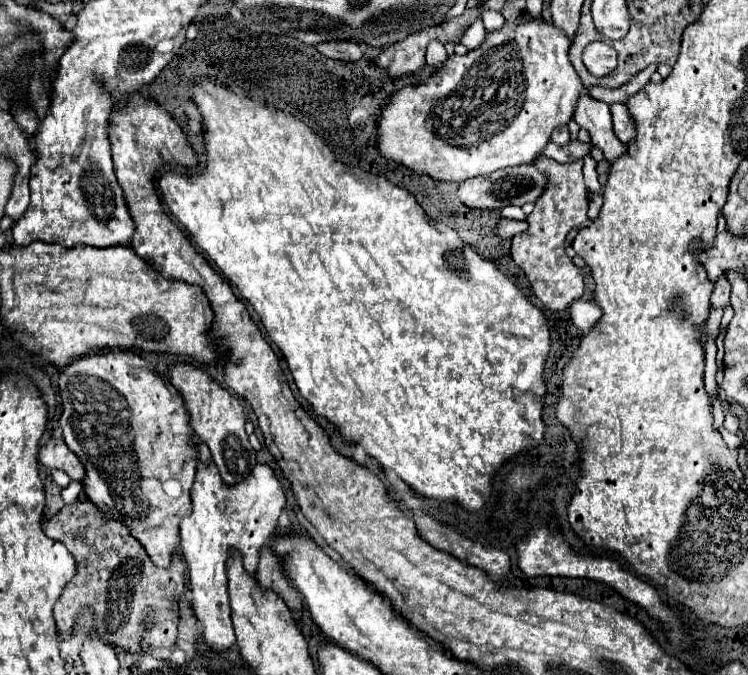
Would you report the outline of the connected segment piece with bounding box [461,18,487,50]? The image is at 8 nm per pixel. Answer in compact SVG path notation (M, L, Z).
M479 18L467 29L461 39L461 43L469 50L476 49L484 41L486 34L483 22Z

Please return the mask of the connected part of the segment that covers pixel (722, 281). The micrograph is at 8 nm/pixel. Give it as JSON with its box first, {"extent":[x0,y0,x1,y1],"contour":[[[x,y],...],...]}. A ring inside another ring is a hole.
{"extent":[711,275,731,309],"contour":[[[721,275],[715,281],[715,289],[713,289],[713,295],[711,295],[711,305],[723,309],[725,305],[729,305],[729,295],[731,295],[731,285],[729,285],[727,277]]]}

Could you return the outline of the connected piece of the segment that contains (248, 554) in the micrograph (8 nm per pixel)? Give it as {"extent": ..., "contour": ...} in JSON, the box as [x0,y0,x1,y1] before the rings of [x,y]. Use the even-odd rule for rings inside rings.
{"extent":[181,461,285,651],"contour":[[[199,461],[191,501],[193,513],[181,523],[181,551],[191,579],[191,611],[201,623],[205,643],[215,651],[227,651],[235,643],[227,593],[229,553],[241,553],[245,571],[249,575],[257,573],[259,551],[277,529],[277,519],[285,509],[285,493],[269,465],[257,465],[243,483],[225,487],[217,467]]]}

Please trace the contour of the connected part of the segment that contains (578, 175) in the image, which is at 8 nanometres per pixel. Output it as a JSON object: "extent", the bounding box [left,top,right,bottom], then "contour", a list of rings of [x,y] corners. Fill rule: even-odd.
{"extent":[511,155,587,311],"contour":[[[543,155],[535,161],[541,171],[549,175],[549,187],[545,189],[545,195],[537,199],[533,213],[527,217],[529,229],[517,237],[513,237],[511,255],[513,261],[525,271],[527,279],[533,285],[535,297],[549,309],[549,311],[563,311],[567,309],[575,299],[579,299],[585,291],[583,271],[573,265],[573,261],[565,253],[565,237],[567,233],[587,221],[587,187],[583,183],[583,159],[561,165],[553,159],[545,159]]]}

